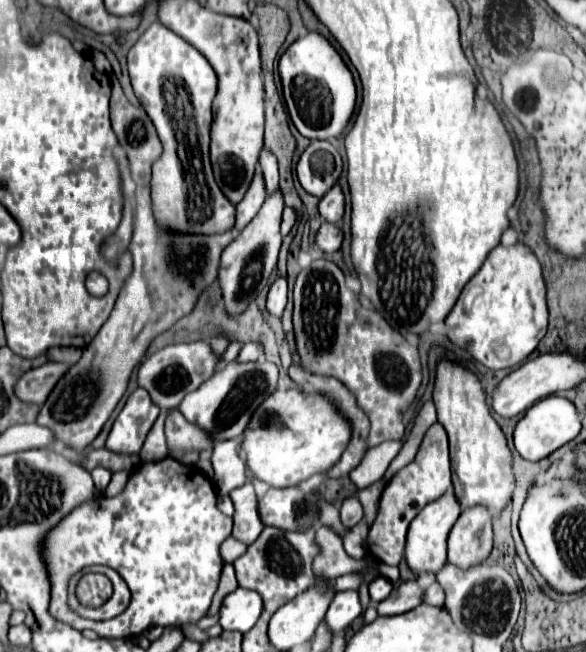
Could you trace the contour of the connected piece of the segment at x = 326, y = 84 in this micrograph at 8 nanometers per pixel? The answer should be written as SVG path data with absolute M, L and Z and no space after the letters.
M308 32L280 56L278 72L286 108L296 130L310 140L338 138L352 116L356 104L356 86L352 72L346 68L334 46L318 32Z

